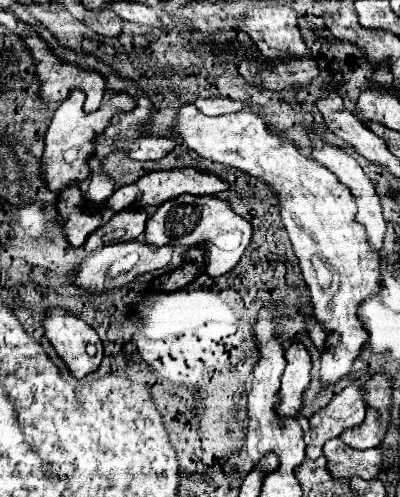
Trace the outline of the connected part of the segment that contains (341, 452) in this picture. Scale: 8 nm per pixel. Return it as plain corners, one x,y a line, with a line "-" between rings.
332,439
324,445
324,457
328,459
328,471
336,479
350,479
354,475
362,479
374,479
382,467
380,447
356,451
344,445
340,439

